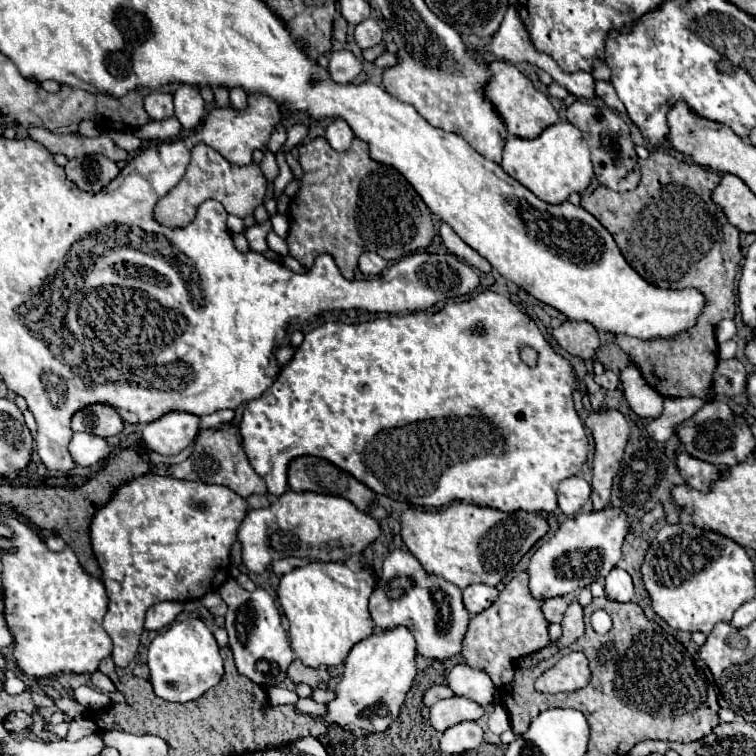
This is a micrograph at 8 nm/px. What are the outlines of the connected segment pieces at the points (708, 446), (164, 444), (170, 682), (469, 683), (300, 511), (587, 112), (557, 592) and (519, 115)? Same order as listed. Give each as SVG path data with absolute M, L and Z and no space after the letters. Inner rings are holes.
M719 400L705 402L705 406L699 412L695 412L693 418L685 420L679 426L677 436L689 454L717 466L735 466L739 462L745 462L747 456L755 454L755 438L749 430L749 424L741 418L741 426L739 426L731 408Z
M167 412L163 418L143 426L143 442L149 450L159 454L179 454L199 432L201 418L187 412Z
M197 618L171 624L149 644L147 666L151 670L151 686L155 694L167 702L191 702L201 698L223 678L223 660L211 630Z
M457 664L451 668L447 676L447 686L455 692L455 696L473 700L481 706L489 706L493 702L495 686L491 678L477 668L471 668L467 664Z
M287 490L271 506L251 510L239 526L241 556L247 570L263 574L279 558L299 556L307 560L343 562L347 556L363 552L379 536L379 524L369 514L357 510L349 500L313 492Z
M583 100L573 102L567 108L567 120L577 126L583 134L583 138L589 144L591 150L591 160L593 160L593 168L595 168L595 176L597 180L617 192L627 192L627 190L635 190L639 186L639 164L637 164L637 154L635 154L635 144L631 140L629 134L629 126L625 124L625 120L621 120L621 116L617 112L613 112L611 108L597 108L593 104L587 104Z
M605 506L603 510L581 512L565 522L545 540L533 554L529 562L529 588L535 598L555 598L565 596L577 588L585 588L591 582L605 578L611 568L623 556L623 540L629 534L631 522L623 510L615 506Z
M489 62L489 70L493 76L491 76L491 82L485 84L485 96L491 100L495 110L503 116L503 122L505 122L509 134L521 136L521 138L535 138L547 126L551 126L559 120L559 114L555 112L549 98L543 92L539 92L533 86L533 82L523 72L519 72L513 64Z

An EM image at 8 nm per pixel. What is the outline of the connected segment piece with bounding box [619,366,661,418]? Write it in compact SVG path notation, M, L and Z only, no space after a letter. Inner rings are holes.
M627 366L619 378L621 378L625 398L637 416L645 416L645 418L659 416L659 412L661 412L659 410L659 392L655 392L651 386L647 386L647 382L643 380L643 376L639 374L639 370L635 366Z

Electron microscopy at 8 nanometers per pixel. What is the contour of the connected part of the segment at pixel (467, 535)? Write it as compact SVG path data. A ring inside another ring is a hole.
M453 502L447 508L407 508L401 514L401 538L421 566L435 576L453 582L457 588L483 582L497 586L515 568L523 554L545 536L547 522L539 514L499 512L467 502Z

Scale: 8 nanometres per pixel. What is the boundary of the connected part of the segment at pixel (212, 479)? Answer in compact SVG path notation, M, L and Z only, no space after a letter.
M221 424L219 428L205 428L199 432L197 440L195 440L195 448L191 452L191 456L175 466L167 468L169 476L173 478L185 478L185 480L193 480L193 482L203 482L203 484L221 484L231 488L233 492L237 492L243 498L249 498L251 494L265 494L267 486L263 482L263 478L253 470L253 466L249 464L245 450L237 438L237 430L233 424Z

